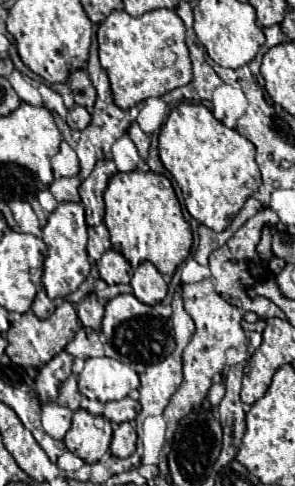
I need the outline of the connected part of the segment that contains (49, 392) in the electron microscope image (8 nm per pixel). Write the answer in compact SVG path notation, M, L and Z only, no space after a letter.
M61 351L55 355L37 375L35 379L35 393L39 399L55 399L59 395L59 383L63 383L71 375L73 367L73 355L67 351Z

